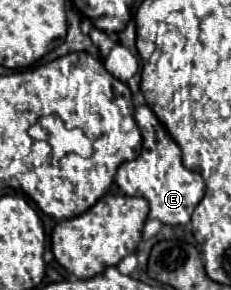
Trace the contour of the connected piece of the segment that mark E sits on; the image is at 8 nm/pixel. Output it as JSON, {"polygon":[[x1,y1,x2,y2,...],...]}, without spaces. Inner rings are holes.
{"polygon":[[142,104,136,108,136,124,142,132,144,138,144,148,142,154,136,160,120,164,116,172,116,184,126,196,140,196,146,198,150,204,150,218,160,220,162,224,168,226,178,226,178,224,188,224,190,216,196,208,196,204,204,196,204,180,198,172,186,170,182,166,180,158,180,148,168,134,168,130,160,124,156,114,150,110,150,106]]}

